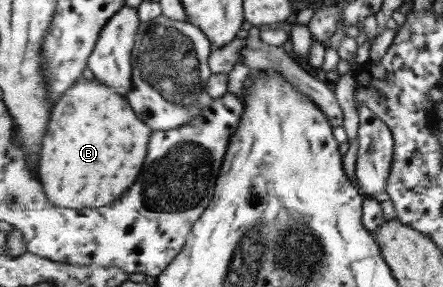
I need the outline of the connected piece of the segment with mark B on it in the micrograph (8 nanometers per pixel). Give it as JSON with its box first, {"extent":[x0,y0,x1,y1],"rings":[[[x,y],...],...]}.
{"extent":[39,77,155,210],"rings":[[[83,77],[54,106],[39,176],[53,205],[76,210],[110,206],[142,176],[155,130],[117,92],[96,77]]]}

